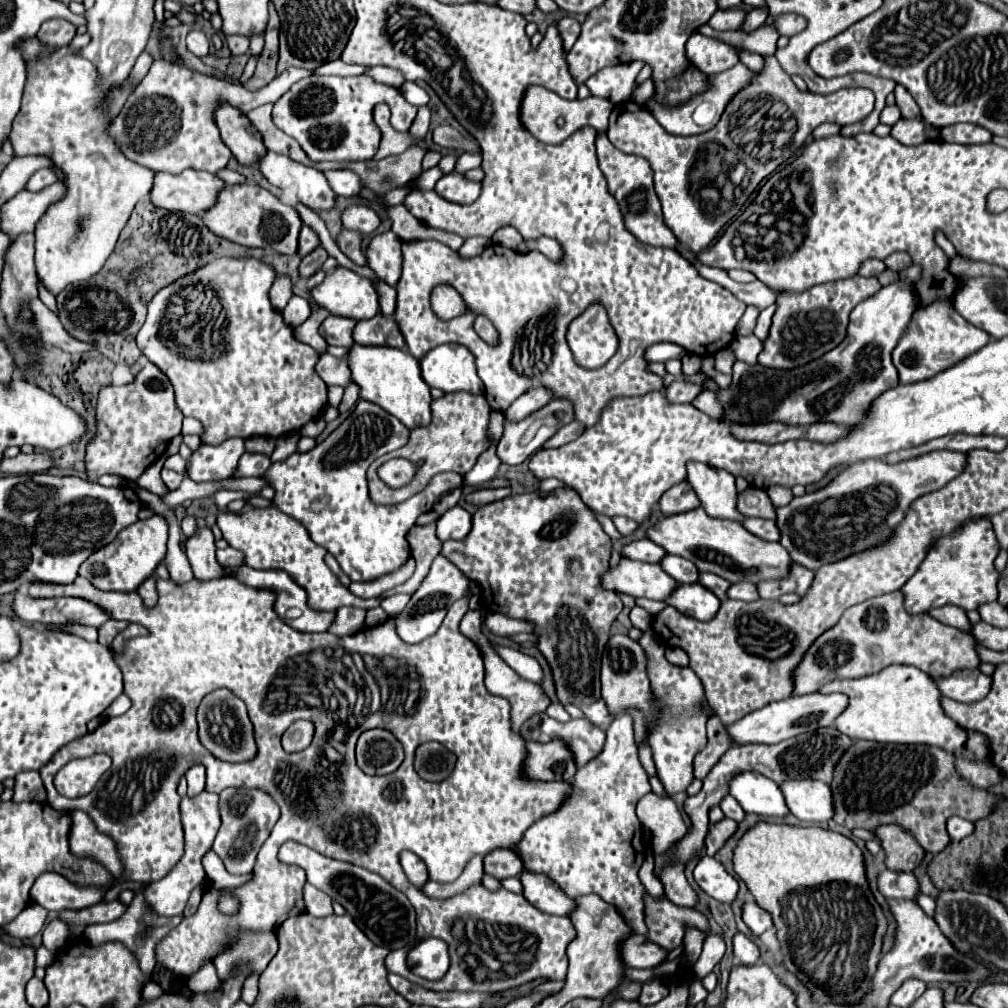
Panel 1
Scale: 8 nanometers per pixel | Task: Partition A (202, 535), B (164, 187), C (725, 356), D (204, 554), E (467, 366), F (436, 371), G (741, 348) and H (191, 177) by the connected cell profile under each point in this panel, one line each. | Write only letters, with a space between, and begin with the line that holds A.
A D
B H
C
E F
G

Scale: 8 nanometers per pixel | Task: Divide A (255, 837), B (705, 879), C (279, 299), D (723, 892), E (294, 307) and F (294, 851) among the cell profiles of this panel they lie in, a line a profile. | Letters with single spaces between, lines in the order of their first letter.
A
B D
C
E
F

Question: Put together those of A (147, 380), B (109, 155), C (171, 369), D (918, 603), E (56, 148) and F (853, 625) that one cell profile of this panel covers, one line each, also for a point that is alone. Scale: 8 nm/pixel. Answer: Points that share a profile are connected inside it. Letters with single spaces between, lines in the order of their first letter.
A
B E
C
D
F

